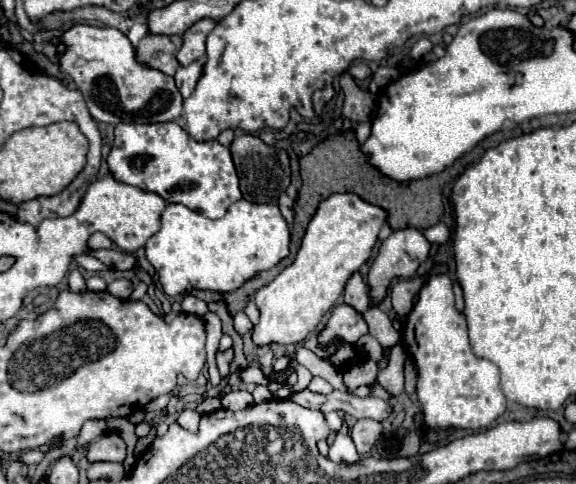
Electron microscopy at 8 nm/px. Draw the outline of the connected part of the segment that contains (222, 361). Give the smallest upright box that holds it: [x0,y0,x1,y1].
[216,347,234,379]

